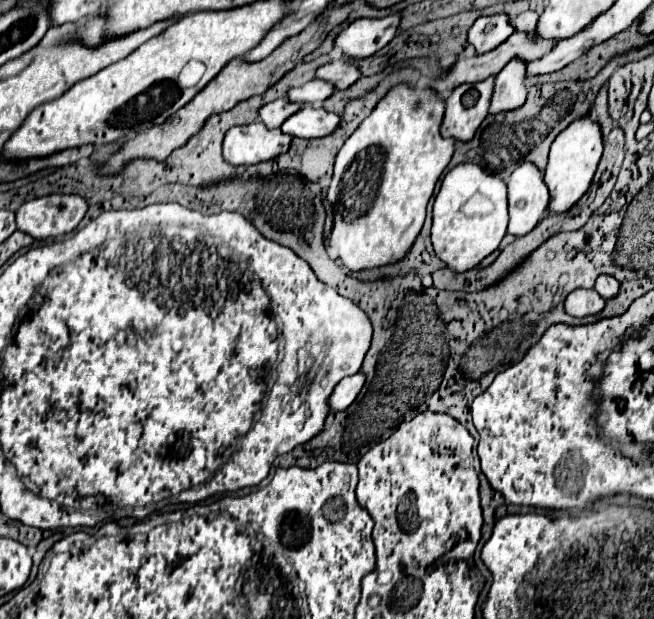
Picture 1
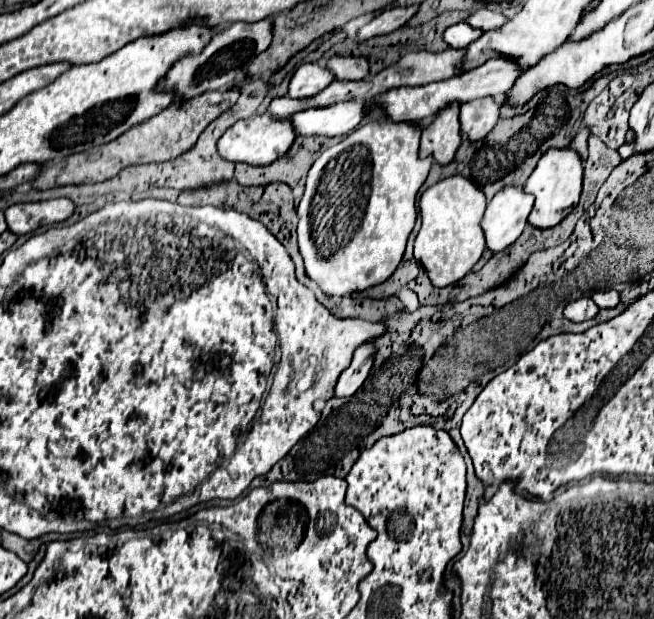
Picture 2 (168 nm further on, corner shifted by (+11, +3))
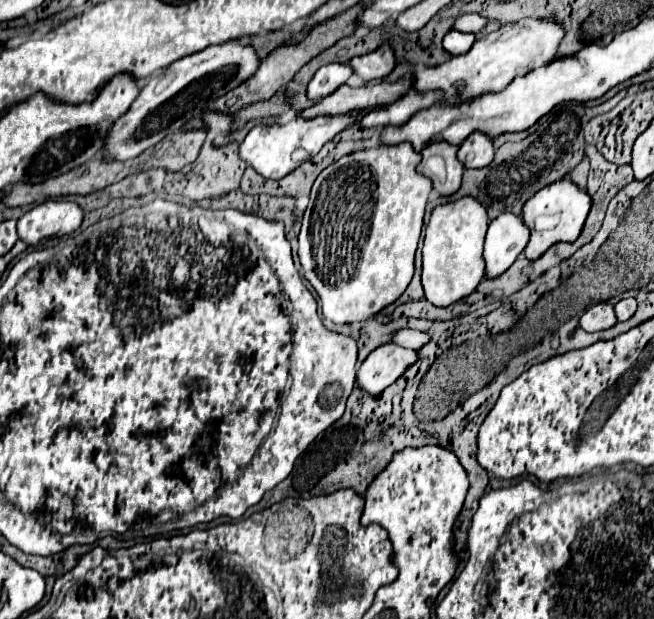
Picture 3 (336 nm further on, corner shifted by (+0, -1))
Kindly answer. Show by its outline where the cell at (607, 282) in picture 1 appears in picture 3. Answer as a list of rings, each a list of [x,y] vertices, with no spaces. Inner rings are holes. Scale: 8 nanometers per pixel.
[[[622,299],[622,301],[618,301],[614,305],[614,311],[616,311],[618,321],[630,319],[634,315],[634,311],[636,311],[636,299]]]

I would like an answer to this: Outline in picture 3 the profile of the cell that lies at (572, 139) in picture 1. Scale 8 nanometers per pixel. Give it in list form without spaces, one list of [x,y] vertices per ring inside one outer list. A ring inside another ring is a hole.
[[[562,177],[560,181],[554,181],[554,185],[546,185],[544,189],[540,189],[540,193],[532,195],[522,209],[524,223],[530,227],[530,243],[524,249],[524,255],[528,259],[538,259],[550,245],[558,241],[576,241],[590,207],[590,195],[582,191],[576,183],[572,183],[568,177]]]

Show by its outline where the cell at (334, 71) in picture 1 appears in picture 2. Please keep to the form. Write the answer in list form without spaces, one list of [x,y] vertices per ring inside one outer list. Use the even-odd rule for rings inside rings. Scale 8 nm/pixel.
[[[337,55],[331,57],[327,63],[327,69],[331,73],[335,73],[335,77],[339,81],[355,81],[355,79],[365,79],[369,75],[369,59],[365,55]]]

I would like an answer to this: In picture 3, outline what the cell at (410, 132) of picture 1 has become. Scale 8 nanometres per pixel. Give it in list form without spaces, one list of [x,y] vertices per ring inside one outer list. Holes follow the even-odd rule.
[[[398,143],[398,145],[378,145],[372,149],[362,149],[362,151],[354,151],[344,155],[340,161],[328,165],[328,169],[324,169],[324,173],[320,173],[320,177],[316,177],[314,185],[312,185],[312,195],[310,195],[310,205],[304,213],[304,221],[302,221],[302,229],[298,235],[298,257],[300,263],[304,267],[304,277],[310,281],[310,285],[316,289],[318,297],[322,299],[322,313],[326,319],[334,321],[334,323],[354,323],[354,321],[362,321],[368,319],[372,315],[376,315],[380,309],[388,307],[390,303],[394,303],[404,289],[408,287],[412,275],[414,275],[414,253],[420,241],[420,233],[422,233],[422,219],[424,219],[424,207],[428,203],[428,195],[432,191],[432,181],[428,181],[426,177],[420,177],[416,167],[420,163],[420,153],[416,153],[412,149],[412,145],[408,143]]]

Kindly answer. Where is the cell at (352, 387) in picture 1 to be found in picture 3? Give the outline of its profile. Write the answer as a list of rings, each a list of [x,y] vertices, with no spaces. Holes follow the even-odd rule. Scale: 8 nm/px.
[[[386,343],[376,347],[358,367],[356,387],[370,395],[380,395],[416,361],[416,351]]]

